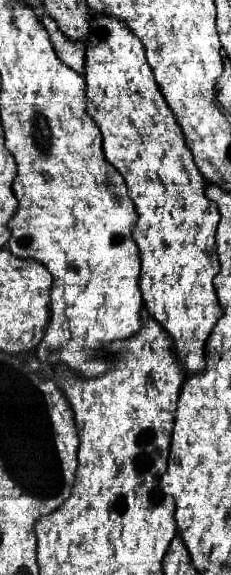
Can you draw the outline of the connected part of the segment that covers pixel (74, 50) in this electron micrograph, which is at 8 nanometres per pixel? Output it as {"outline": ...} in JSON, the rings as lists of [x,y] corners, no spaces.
{"outline":[[[44,16],[42,20],[44,28],[48,30],[50,34],[50,40],[52,40],[52,46],[58,54],[58,58],[68,66],[72,68],[74,72],[78,74],[84,74],[84,62],[86,62],[86,46],[82,42],[70,42],[66,36],[60,34],[56,22],[50,18],[50,16]]]}

